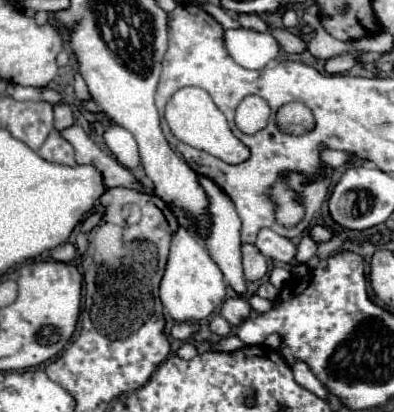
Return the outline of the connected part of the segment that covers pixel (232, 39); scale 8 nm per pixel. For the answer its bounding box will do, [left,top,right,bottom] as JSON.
[225,28,279,70]

